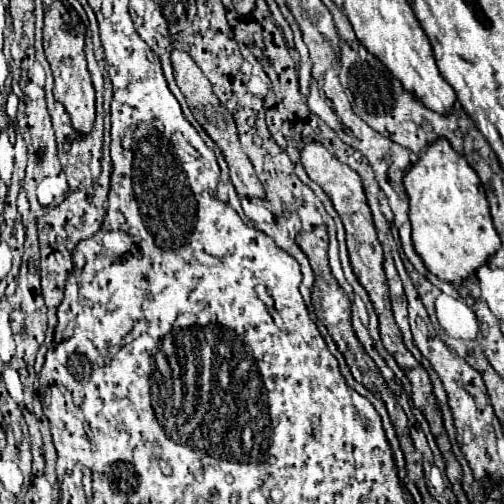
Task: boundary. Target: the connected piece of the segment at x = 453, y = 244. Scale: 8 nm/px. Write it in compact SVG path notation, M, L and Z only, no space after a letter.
M444 137L432 141L424 155L406 171L404 187L410 197L414 249L436 277L460 283L500 249L484 187L476 171Z

